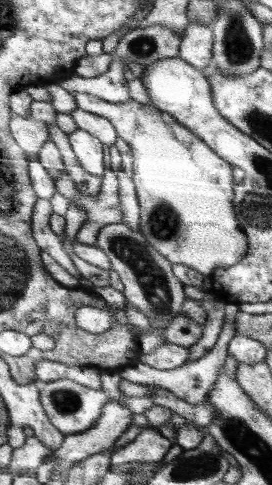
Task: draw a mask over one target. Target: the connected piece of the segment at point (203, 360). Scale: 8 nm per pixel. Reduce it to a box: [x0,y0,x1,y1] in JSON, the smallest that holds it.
[120,303,241,405]

